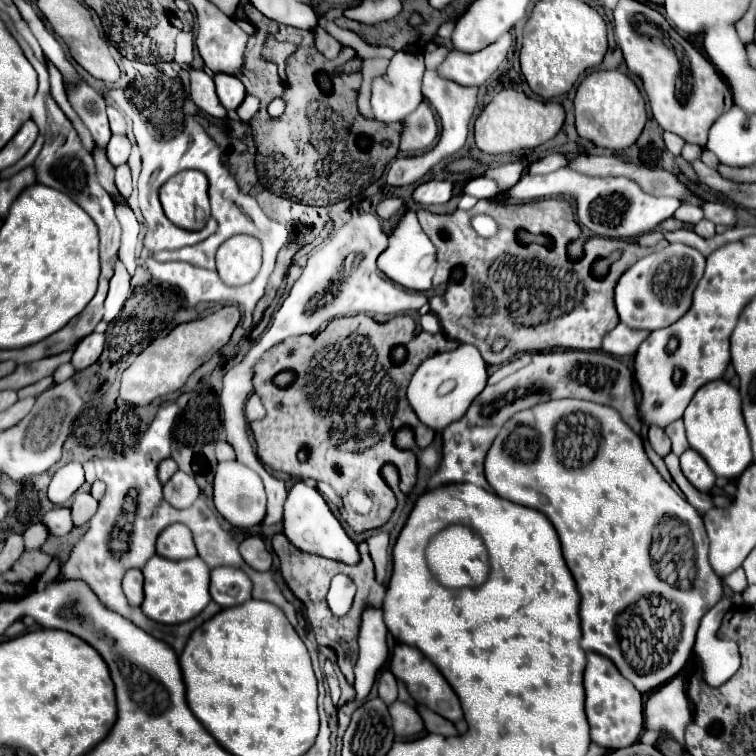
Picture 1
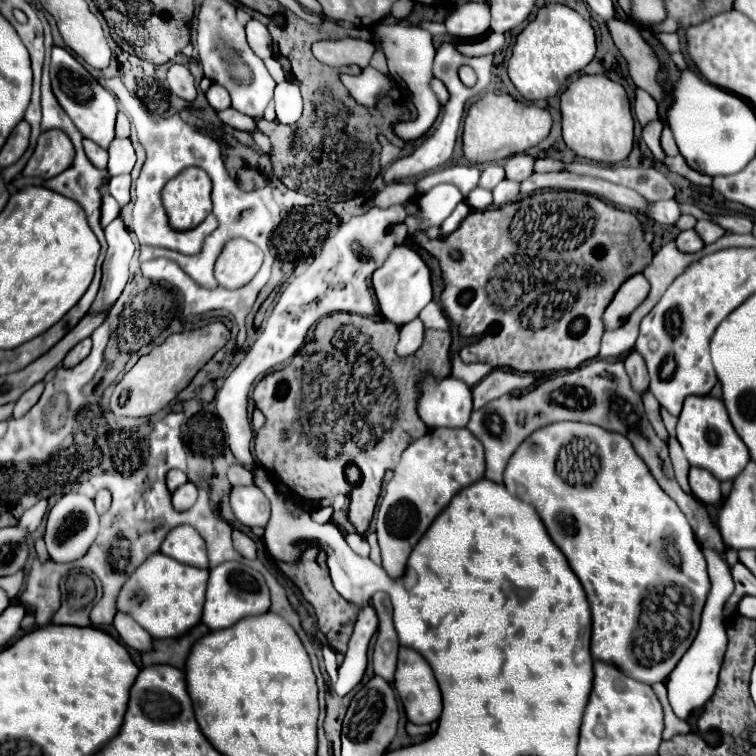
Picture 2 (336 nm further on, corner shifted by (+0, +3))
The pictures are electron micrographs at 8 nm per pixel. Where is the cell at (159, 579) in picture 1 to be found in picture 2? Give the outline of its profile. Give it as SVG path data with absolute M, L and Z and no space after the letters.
M154 553L128 577L124 589L118 591L116 613L126 613L132 617L152 635L152 639L182 637L200 623L206 581L206 569L184 565L164 553Z

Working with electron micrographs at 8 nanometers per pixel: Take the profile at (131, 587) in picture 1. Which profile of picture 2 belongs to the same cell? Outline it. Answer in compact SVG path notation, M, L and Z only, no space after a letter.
M122 613L116 615L114 617L114 627L116 627L120 639L128 647L136 649L138 653L152 651L152 637L138 623L134 623L132 619L128 619L128 615L122 615Z

